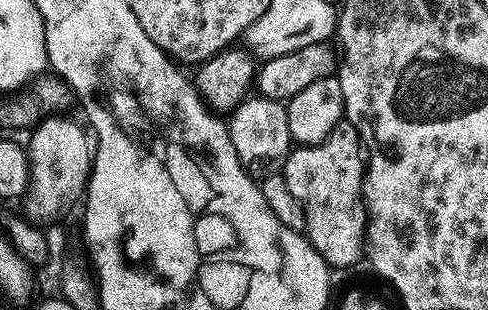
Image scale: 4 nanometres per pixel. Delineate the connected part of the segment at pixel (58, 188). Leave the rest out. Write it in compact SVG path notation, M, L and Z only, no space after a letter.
M68 114L49 115L32 128L27 142L31 195L45 211L65 211L84 196L89 186L89 173L93 170L94 148L91 135Z

